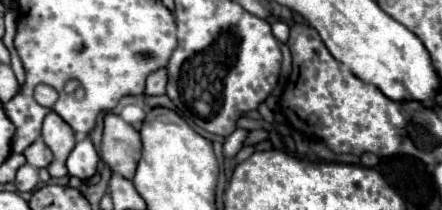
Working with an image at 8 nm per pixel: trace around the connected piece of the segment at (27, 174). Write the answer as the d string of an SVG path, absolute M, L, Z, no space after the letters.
M24 164L18 170L18 192L34 192L38 184L40 184L38 168L34 168L30 164Z

